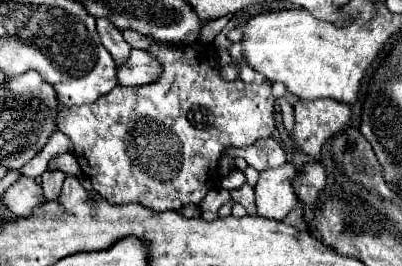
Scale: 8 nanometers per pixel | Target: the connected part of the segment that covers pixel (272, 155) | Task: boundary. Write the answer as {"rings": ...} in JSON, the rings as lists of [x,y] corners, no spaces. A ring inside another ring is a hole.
{"rings":[[[261,138],[261,140],[257,140],[255,144],[251,144],[247,148],[228,148],[225,153],[234,158],[245,158],[247,164],[253,166],[259,172],[263,172],[267,168],[283,166],[287,162],[283,148],[273,138]]]}

